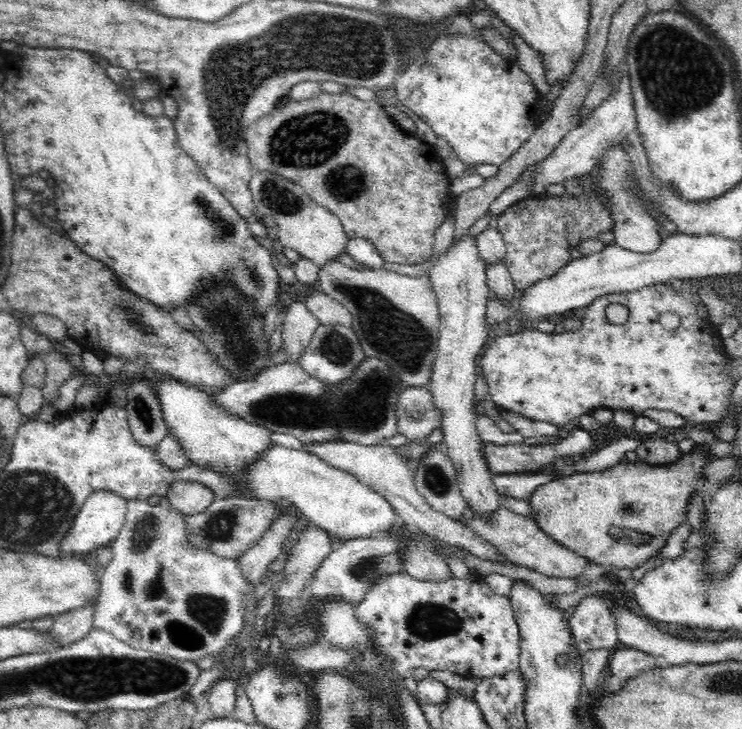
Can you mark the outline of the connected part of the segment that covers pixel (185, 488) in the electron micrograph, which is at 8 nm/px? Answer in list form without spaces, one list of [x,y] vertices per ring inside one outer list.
[[[179,481],[172,484],[166,498],[172,508],[190,517],[206,512],[206,508],[214,502],[215,495],[204,484]]]

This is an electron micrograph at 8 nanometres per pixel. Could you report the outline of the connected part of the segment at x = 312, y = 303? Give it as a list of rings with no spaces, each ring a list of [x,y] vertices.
[[[313,291],[307,296],[305,303],[324,325],[342,324],[350,327],[354,323],[350,310],[324,291]]]

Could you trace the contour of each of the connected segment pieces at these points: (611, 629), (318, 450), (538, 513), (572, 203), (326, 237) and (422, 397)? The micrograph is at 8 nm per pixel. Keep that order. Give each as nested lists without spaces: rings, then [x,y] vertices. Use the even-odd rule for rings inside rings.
[[[592,594],[581,600],[569,618],[570,631],[576,641],[576,657],[596,648],[614,650],[618,642],[618,623],[614,611],[610,609],[610,600],[601,595]]]
[[[324,441],[321,443],[303,443],[309,454],[315,455],[326,464],[340,471],[352,474],[359,482],[372,488],[382,495],[396,512],[398,521],[412,530],[420,530],[427,536],[436,537],[450,545],[464,547],[468,552],[484,560],[510,561],[497,551],[495,545],[490,544],[481,536],[474,534],[471,529],[462,525],[460,521],[449,518],[430,507],[416,489],[415,476],[410,470],[409,460],[399,454],[398,447],[388,445],[363,445],[355,442]]]
[[[694,445],[693,449],[676,460],[674,464],[654,466],[639,459],[636,462],[624,460],[621,464],[601,472],[576,473],[572,476],[564,476],[560,480],[552,480],[542,484],[529,499],[532,507],[533,519],[539,528],[550,538],[556,539],[558,544],[583,556],[588,561],[595,562],[610,570],[610,568],[630,568],[636,570],[647,560],[656,557],[666,546],[667,539],[672,536],[683,523],[687,522],[688,504],[690,499],[702,491],[705,484],[705,467],[709,466],[716,458],[707,454],[704,449]],[[627,528],[637,533],[648,533],[651,539],[646,543],[633,544],[628,539],[622,539],[617,531]]]
[[[567,192],[561,198],[528,196],[509,206],[498,218],[496,229],[506,243],[505,265],[515,288],[525,291],[537,280],[554,276],[571,260],[570,249],[599,232],[613,230],[614,219],[603,197],[574,198]]]
[[[254,172],[249,182],[256,214],[274,218],[278,226],[277,244],[291,248],[302,257],[314,261],[318,268],[325,267],[330,261],[338,261],[338,257],[346,253],[346,243],[350,236],[341,226],[341,220],[327,208],[312,200],[298,183],[274,172]]]
[[[408,386],[400,392],[396,406],[398,434],[414,441],[429,437],[432,430],[441,428],[440,411],[433,402],[433,394],[427,386]]]

